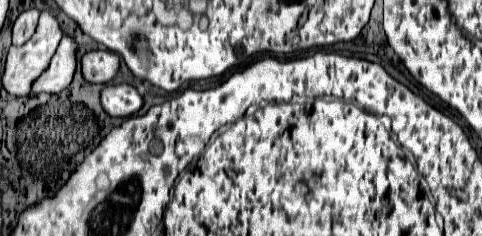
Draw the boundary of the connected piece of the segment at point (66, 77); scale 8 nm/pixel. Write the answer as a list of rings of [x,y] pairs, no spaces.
[[[63,36],[55,56],[51,58],[51,64],[47,68],[47,72],[43,72],[31,88],[31,96],[37,96],[41,92],[49,92],[49,94],[59,94],[61,90],[65,90],[75,74],[75,42],[67,36]]]

